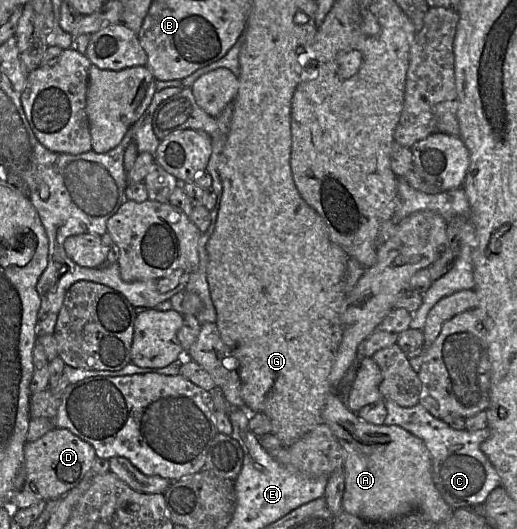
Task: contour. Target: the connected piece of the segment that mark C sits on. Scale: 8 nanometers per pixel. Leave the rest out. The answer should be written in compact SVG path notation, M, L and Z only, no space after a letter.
M384 400L384 403L387 411L384 424L400 426L425 443L432 460L433 482L444 501L454 510L483 507L490 493L501 485L499 474L480 449L490 436L490 429L455 430L444 420L434 417L420 403L412 407L402 407L391 400Z

